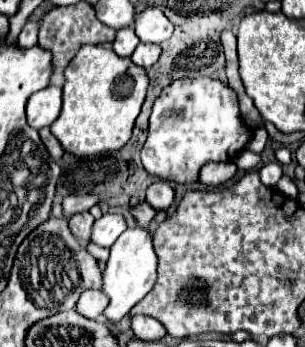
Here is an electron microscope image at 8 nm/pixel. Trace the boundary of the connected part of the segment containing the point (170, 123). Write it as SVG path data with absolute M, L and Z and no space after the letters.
M200 76L194 80L182 78L182 80L174 80L172 84L168 84L154 102L152 116L150 116L150 132L142 148L142 164L146 172L152 176L158 176L162 180L172 180L176 184L192 184L192 182L198 182L200 168L206 162L232 160L238 152L244 150L250 138L252 138L252 128L248 128L242 122L240 108L238 108L238 96L228 84L216 78L208 78L208 76Z

